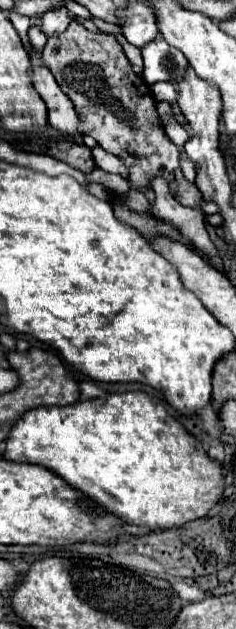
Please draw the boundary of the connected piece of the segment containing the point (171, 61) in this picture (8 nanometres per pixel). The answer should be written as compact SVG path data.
M157 36L149 44L141 48L143 64L145 64L145 80L153 82L181 82L187 70L187 58L173 46L169 46L163 36Z

